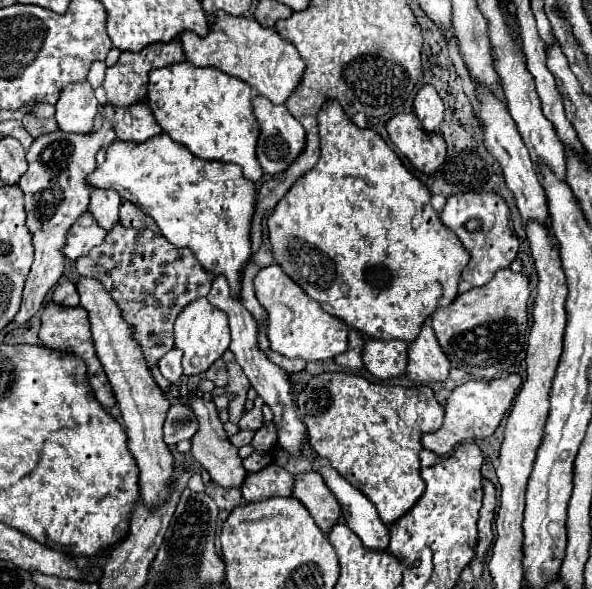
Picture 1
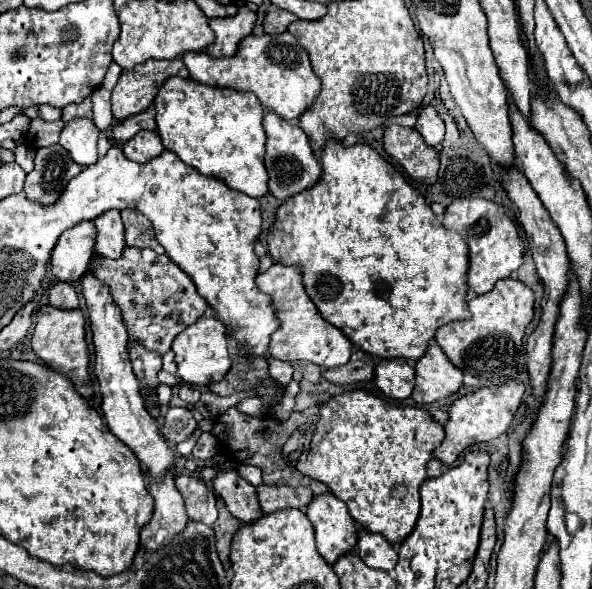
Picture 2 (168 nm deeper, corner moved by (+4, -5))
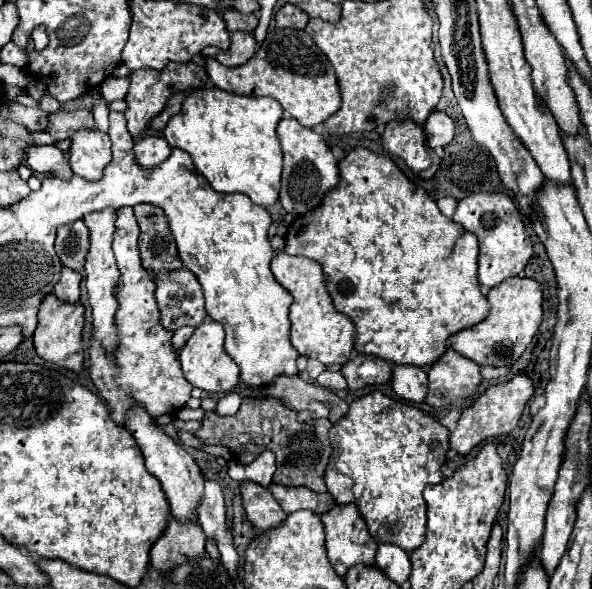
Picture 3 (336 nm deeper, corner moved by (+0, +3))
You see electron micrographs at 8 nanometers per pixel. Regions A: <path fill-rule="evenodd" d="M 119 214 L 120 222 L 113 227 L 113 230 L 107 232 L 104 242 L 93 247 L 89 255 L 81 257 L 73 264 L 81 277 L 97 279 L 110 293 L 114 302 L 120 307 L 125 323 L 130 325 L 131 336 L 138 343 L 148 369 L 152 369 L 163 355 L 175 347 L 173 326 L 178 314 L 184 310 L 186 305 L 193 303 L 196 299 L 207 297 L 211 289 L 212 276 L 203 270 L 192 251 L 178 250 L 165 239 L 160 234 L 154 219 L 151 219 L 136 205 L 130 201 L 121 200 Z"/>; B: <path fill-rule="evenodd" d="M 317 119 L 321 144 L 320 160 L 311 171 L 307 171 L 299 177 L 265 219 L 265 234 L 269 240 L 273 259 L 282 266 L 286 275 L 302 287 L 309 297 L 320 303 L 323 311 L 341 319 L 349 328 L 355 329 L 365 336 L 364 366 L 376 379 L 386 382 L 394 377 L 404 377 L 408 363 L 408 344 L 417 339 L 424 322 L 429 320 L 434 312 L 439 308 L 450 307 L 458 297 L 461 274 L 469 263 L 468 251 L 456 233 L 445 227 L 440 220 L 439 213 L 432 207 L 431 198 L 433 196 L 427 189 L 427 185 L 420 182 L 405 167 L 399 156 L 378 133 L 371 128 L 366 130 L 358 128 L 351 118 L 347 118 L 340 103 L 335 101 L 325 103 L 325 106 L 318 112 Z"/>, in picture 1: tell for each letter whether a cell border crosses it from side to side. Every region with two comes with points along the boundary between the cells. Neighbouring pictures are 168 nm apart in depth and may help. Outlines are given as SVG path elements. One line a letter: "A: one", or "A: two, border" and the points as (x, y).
A: two, border (119, 223), (135, 228), (149, 228), (159, 233)
B: two, border (365, 338), (381, 340), (396, 338), (408, 343)

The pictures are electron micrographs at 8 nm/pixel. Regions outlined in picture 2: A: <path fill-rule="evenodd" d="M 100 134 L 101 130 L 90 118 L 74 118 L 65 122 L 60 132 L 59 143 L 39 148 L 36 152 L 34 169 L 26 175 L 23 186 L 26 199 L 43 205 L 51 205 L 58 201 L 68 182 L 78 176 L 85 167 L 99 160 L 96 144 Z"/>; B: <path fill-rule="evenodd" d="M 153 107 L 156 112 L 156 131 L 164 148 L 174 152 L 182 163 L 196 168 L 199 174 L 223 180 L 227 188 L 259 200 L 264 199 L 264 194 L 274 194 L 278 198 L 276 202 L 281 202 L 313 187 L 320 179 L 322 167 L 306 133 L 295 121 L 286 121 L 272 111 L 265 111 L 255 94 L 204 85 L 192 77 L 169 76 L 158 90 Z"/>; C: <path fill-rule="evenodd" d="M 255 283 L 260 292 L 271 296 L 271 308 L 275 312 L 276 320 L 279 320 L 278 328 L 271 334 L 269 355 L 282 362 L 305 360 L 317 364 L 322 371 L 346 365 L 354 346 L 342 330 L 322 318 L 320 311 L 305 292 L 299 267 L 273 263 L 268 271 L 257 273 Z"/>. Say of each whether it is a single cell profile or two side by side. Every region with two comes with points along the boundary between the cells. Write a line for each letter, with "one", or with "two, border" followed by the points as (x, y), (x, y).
A: two, border (59, 143), (76, 163), (84, 167)
B: two, border (265, 111), (262, 116), (266, 137), (263, 164), (268, 176), (266, 184), (269, 193)
C: one

